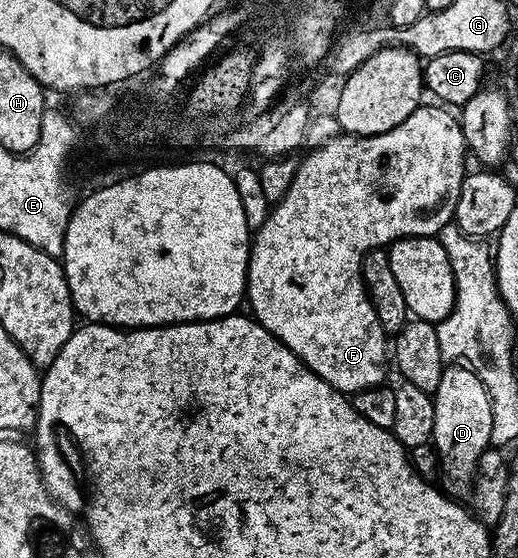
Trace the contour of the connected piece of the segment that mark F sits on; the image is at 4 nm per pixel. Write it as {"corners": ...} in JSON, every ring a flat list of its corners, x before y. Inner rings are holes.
{"corners":[[421,104,416,111,402,124,390,128,390,132,371,134,361,138,354,134,341,133,340,138,332,138,329,142,321,144,317,150,312,150,300,162,288,191,280,198,280,203,273,205,268,211,268,218,260,226,255,227,254,237,250,242,250,253,248,255,248,284,246,287,246,306,249,306,251,317,262,324,273,334,279,342,290,352,300,357,305,366,310,367,326,384,330,384,342,394,354,395,366,388,374,388,385,381,384,373,388,366,384,361,389,361,390,346,386,341,386,335,382,324,378,324,376,310,372,307,372,301,368,299,368,292,364,288,364,277,360,269,364,267,364,257,371,250,387,248,399,238,427,238,439,235,442,227,453,221,458,204,458,192,462,188,462,180,466,173,464,167,464,154,466,158,466,143,464,141,464,128,459,117,456,118,451,109,440,104]]}

